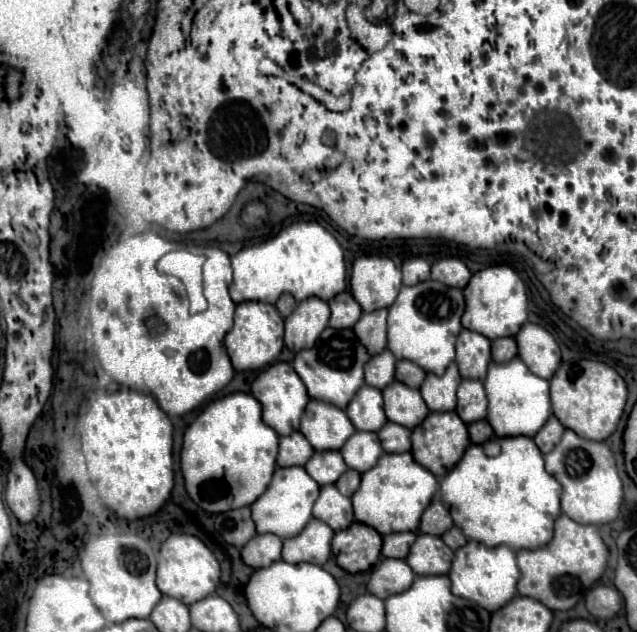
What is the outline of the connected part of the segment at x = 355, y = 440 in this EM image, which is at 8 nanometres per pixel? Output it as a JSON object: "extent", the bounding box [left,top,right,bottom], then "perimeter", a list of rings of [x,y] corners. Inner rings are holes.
{"extent":[340,432,382,472],"perimeter":[[[354,432],[348,442],[344,444],[344,448],[340,450],[344,462],[348,464],[348,468],[358,470],[358,472],[366,472],[368,468],[376,466],[380,454],[382,454],[382,446],[378,440],[376,432]]]}

